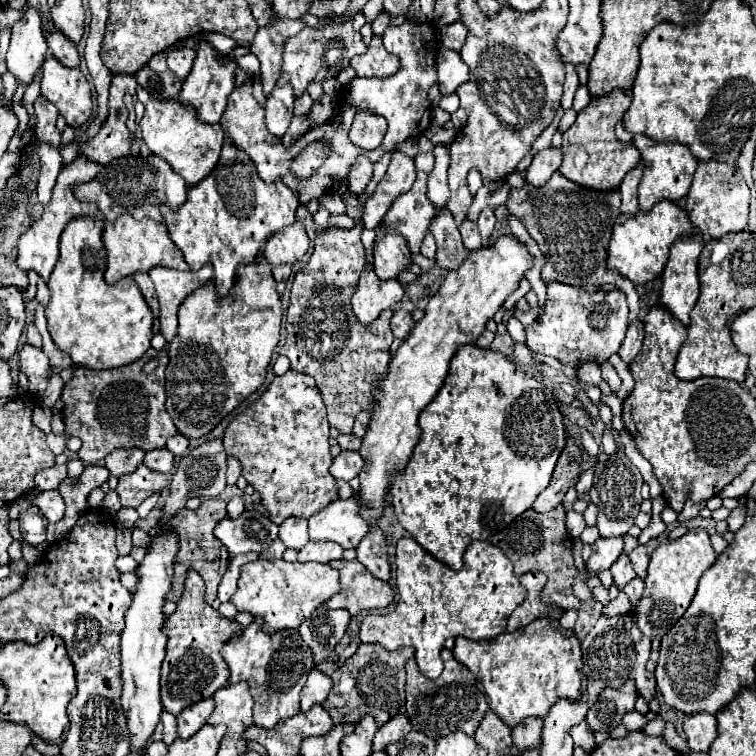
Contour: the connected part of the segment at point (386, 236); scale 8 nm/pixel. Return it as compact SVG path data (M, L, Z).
M376 227L374 243L374 273L382 279L398 279L398 275L408 269L412 263L412 253L406 245L406 239L394 229Z

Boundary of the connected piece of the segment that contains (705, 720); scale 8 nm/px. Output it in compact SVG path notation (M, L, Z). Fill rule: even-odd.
M710 713L688 715L684 721L684 733L686 733L686 741L692 751L708 753L714 737L718 735L716 717Z

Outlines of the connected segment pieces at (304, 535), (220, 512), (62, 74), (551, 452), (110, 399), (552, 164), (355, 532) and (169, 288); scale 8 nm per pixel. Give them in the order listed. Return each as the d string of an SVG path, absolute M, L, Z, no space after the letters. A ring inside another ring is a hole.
M288 519L284 525L280 525L280 541L286 545L286 549L300 551L310 539L308 539L308 523L306 519Z
M210 499L210 501L202 501L202 505L198 507L198 511L188 511L188 509L182 509L180 515L176 515L172 521L170 521L170 527L176 529L178 533L178 539L180 539L180 549L174 557L174 577L172 577L172 587L170 587L170 593L168 593L168 601L178 601L182 591L184 591L184 579L186 579L186 573L190 569L198 571L200 577L204 579L206 583L206 603L212 603L216 599L216 589L218 589L218 583L228 567L228 561L230 561L230 555L228 551L224 549L224 545L216 539L214 535L214 527L220 523L220 519L226 517L226 501L222 499Z
M54 57L44 63L42 97L58 107L70 127L82 127L92 115L90 83L79 68L62 67Z
M464 345L464 349L456 351L456 357L452 357L452 365L448 371L448 377L444 381L444 387L436 393L436 397L422 409L420 413L420 429L422 429L422 437L420 443L414 447L414 453L404 469L404 473L400 473L400 477L396 477L396 481L392 481L392 505L396 511L396 517L400 521L400 525L418 541L418 545L428 551L432 557L436 557L438 561L442 561L444 565L448 565L450 569L458 571L464 563L462 563L462 555L466 551L466 547L476 541L476 539L488 539L490 535L498 533L500 529L504 529L508 523L512 523L518 515L522 515L534 501L536 497L548 487L552 471L556 467L556 461L566 445L566 435L564 435L564 425L562 425L562 413L556 405L554 395L550 393L548 387L544 387L542 383L538 383L534 377L528 377L522 369L516 367L516 363L512 363L510 359L506 359L502 353L494 353L494 351L484 351L476 345Z
M150 347L138 361L124 367L106 371L78 367L74 371L74 377L64 385L62 391L62 403L64 403L62 417L66 425L66 435L82 439L82 449L78 451L78 459L82 463L98 465L114 449L152 451L166 447L166 439L178 433L164 409L166 365L168 365L168 351ZM152 357L160 361L158 369L152 375L144 375L142 367Z
M544 149L540 151L532 165L528 167L528 175L526 175L526 181L532 185L532 187L542 187L546 183L553 173L558 171L562 163L562 151L560 149Z
M356 495L346 501L342 501L342 499L332 501L332 505L328 505L328 509L322 509L320 513L312 515L308 519L308 523L310 523L312 541L332 541L332 543L338 543L342 549L354 549L360 543L360 539L368 533L368 523L360 517L360 501Z
M204 265L204 269L198 271L184 271L178 273L174 269L152 269L150 279L154 283L156 289L156 297L160 301L160 333L164 335L166 343L172 343L176 329L178 329L178 321L176 321L176 313L180 303L196 289L210 285L214 281L214 273L210 265Z

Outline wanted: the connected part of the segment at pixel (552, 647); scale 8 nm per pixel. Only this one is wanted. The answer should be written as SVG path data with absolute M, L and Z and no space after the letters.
M536 619L516 633L502 633L492 641L456 637L454 657L470 671L478 671L490 709L508 725L516 727L526 717L546 717L558 699L582 697L582 653L572 631L560 629L552 619Z

